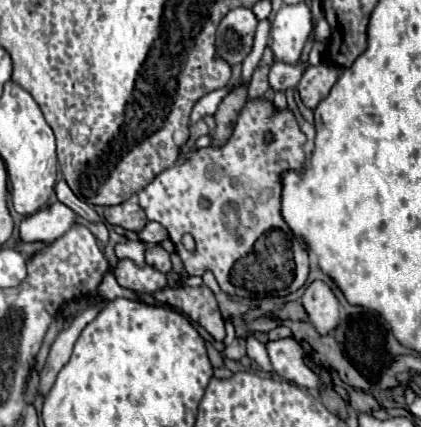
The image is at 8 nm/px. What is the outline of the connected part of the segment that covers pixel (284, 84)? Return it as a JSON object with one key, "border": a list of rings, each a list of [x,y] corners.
{"border":[[[311,33],[303,49],[302,65],[275,62],[275,64],[271,66],[271,72],[269,72],[269,88],[271,88],[271,90],[279,92],[279,90],[287,90],[287,88],[295,88],[295,86],[297,86],[297,82],[301,80],[304,71],[308,67],[308,54],[314,42],[314,34]]]}

